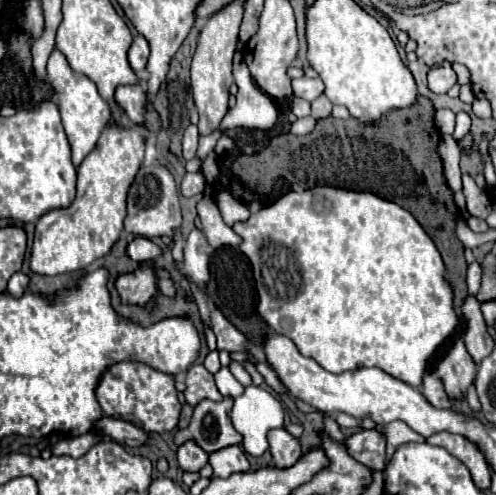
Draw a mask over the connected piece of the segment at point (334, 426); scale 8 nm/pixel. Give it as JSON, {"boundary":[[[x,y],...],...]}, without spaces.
{"boundary":[[[326,415],[326,419],[324,419],[324,427],[326,427],[326,431],[328,431],[328,435],[330,435],[332,439],[336,439],[340,445],[346,447],[346,437],[344,437],[344,433],[340,431],[338,423],[336,423],[330,415]]]}

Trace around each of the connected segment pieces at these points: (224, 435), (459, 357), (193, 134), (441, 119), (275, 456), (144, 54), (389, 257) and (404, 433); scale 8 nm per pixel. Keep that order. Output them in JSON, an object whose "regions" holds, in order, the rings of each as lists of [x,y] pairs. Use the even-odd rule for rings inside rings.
{"regions":[[[[224,397],[220,403],[214,403],[210,399],[200,401],[194,407],[194,415],[192,415],[190,425],[186,429],[176,431],[174,443],[178,445],[178,443],[194,441],[208,455],[214,451],[220,451],[222,447],[240,445],[242,435],[238,435],[234,425],[230,423],[232,403],[234,403],[232,397]]],[[[456,339],[446,357],[436,365],[438,377],[444,381],[444,387],[452,399],[464,399],[468,385],[474,381],[476,363],[466,351],[462,339]]],[[[188,125],[188,129],[184,131],[182,149],[184,149],[184,159],[192,159],[196,155],[196,149],[198,149],[198,127],[196,125]]],[[[438,109],[434,121],[442,133],[454,133],[454,113],[450,109]]],[[[272,429],[268,433],[272,465],[278,469],[292,467],[300,459],[300,443],[286,429]]],[[[136,35],[134,37],[134,43],[128,51],[128,61],[132,65],[132,69],[136,73],[142,73],[146,69],[146,61],[148,61],[148,55],[150,55],[150,47],[148,47],[148,41],[142,37],[142,35]]],[[[314,187],[302,193],[290,191],[284,197],[280,197],[276,203],[260,207],[260,211],[252,213],[248,221],[234,225],[234,231],[242,237],[240,251],[252,263],[256,291],[260,299],[258,303],[260,317],[268,323],[272,331],[290,337],[304,357],[316,359],[330,373],[342,373],[342,371],[358,369],[358,367],[380,367],[388,375],[412,387],[420,387],[422,377],[430,365],[430,359],[436,355],[440,345],[448,337],[452,337],[452,333],[456,333],[460,327],[460,319],[454,311],[454,291],[450,283],[446,281],[446,267],[444,267],[440,251],[436,249],[434,241],[426,235],[426,231],[420,227],[420,223],[406,209],[398,207],[392,201],[384,201],[372,193],[356,193],[356,191],[344,191],[344,189],[334,189],[334,187]]],[[[394,421],[386,427],[386,463],[390,463],[390,455],[404,443],[422,443],[424,437],[408,429],[402,421]]]]}

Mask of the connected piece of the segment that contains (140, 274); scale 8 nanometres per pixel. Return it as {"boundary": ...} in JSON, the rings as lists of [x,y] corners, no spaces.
{"boundary":[[[140,269],[136,273],[120,275],[116,281],[116,289],[124,303],[146,305],[156,293],[156,279],[150,269]]]}

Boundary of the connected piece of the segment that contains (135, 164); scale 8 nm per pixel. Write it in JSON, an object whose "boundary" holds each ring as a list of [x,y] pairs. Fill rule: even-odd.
{"boundary":[[[110,125],[102,131],[94,151],[78,167],[78,191],[74,203],[66,209],[48,211],[36,221],[30,251],[30,269],[34,273],[60,275],[82,271],[112,249],[126,217],[126,193],[144,157],[144,131],[142,125]]]}

